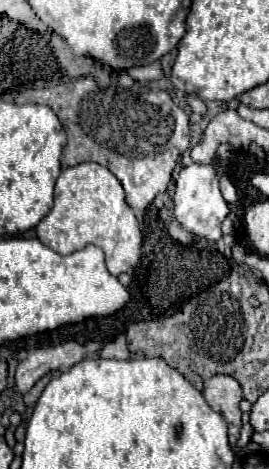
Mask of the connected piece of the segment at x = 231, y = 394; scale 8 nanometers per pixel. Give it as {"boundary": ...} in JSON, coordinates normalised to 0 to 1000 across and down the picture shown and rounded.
{"boundary":[[[803,797],[796,806],[758,814],[758,849],[788,874],[825,883],[848,904],[848,938],[870,951],[892,934],[900,917],[900,883],[892,883],[892,853],[900,827],[885,823],[877,806],[848,797]]]}

